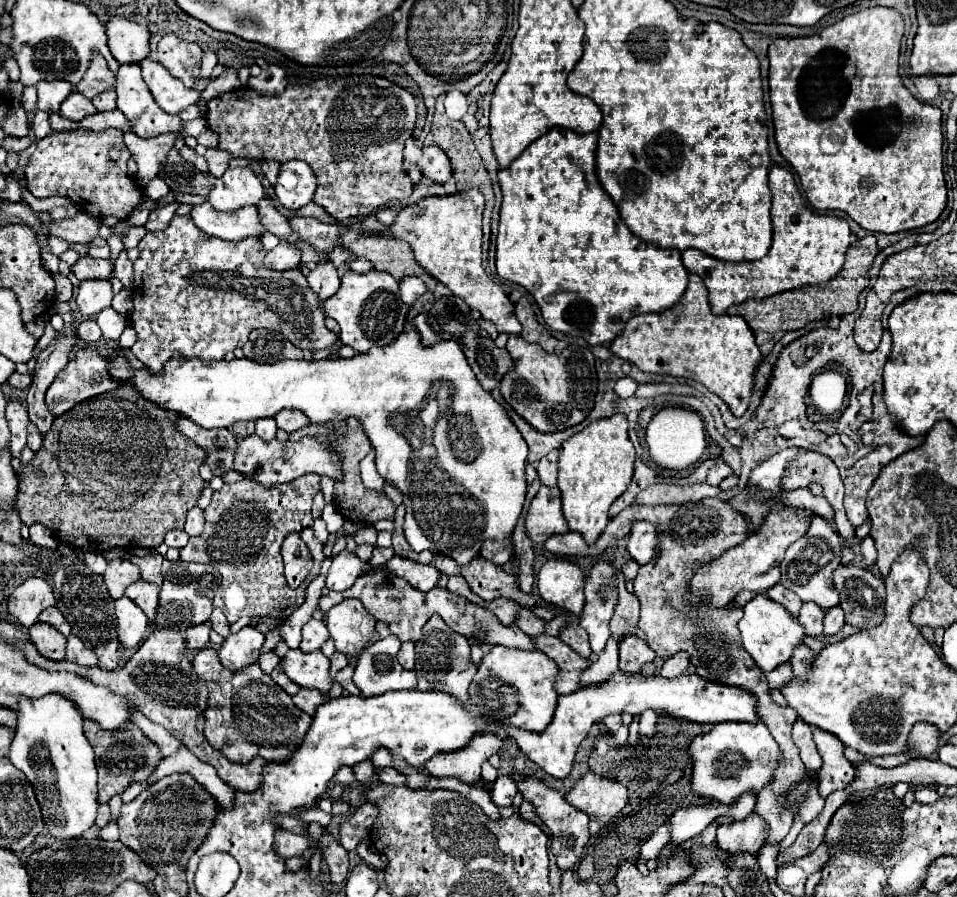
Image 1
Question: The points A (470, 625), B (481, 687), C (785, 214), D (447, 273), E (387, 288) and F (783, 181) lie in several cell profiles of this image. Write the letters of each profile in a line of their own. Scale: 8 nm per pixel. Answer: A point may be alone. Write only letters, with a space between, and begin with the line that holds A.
A
B
C F
D
E

